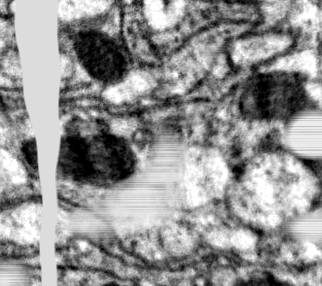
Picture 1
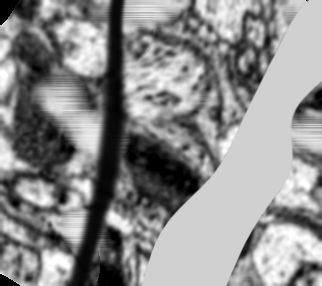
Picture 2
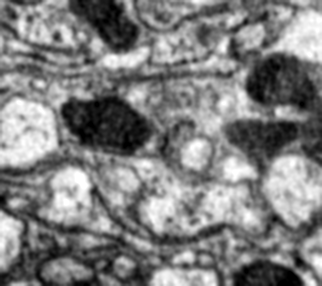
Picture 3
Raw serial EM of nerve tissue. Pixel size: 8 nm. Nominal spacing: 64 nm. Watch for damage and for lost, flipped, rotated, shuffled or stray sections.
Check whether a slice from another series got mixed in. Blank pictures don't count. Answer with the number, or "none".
none

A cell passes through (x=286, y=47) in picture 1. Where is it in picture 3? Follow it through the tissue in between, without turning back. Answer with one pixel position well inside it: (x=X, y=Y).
(x=249, y=38)

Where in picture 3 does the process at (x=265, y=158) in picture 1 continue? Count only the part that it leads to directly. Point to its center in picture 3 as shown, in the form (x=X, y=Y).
(x=296, y=188)

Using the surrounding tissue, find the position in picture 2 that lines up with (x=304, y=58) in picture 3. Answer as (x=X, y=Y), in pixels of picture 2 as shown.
(x=8, y=141)

